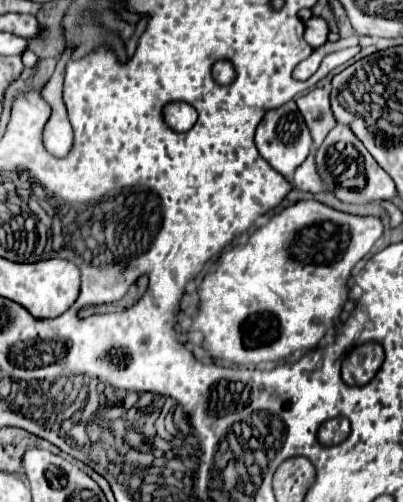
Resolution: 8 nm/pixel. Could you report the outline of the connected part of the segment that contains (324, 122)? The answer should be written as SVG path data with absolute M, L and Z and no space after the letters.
M313 89L307 95L297 99L297 107L311 129L313 143L319 147L325 135L337 125L331 107L329 107L329 91L327 89Z

